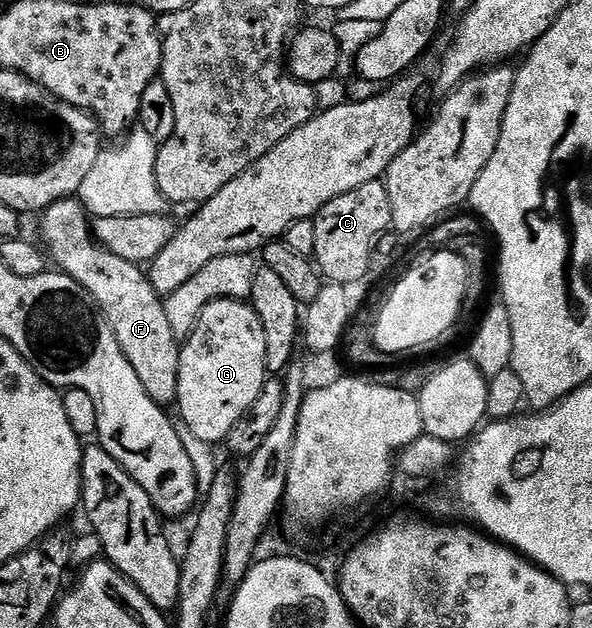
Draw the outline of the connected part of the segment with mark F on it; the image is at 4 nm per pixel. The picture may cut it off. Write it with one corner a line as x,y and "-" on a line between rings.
78,197
62,198
60,202
54,202
42,211
41,218
43,218
44,242
42,245
49,251
50,261
54,265
56,262
59,265
56,267
62,273
77,280
77,284
81,284
81,288
87,290
89,297
95,299
100,314
111,325
111,330
117,336
117,344
121,344
121,352
125,352
125,360
129,360
129,364
133,364
133,372
137,372
137,377
141,380
145,392
149,392
149,396
157,405
164,408
170,407
177,396
177,372
179,371
181,342
180,339
173,336
173,328
169,328
169,316
165,316
163,307
164,299
153,288
150,277
144,271
142,274
139,271
142,269
136,263
121,260
121,256
113,256
113,252
109,252
104,246
96,243
88,212

